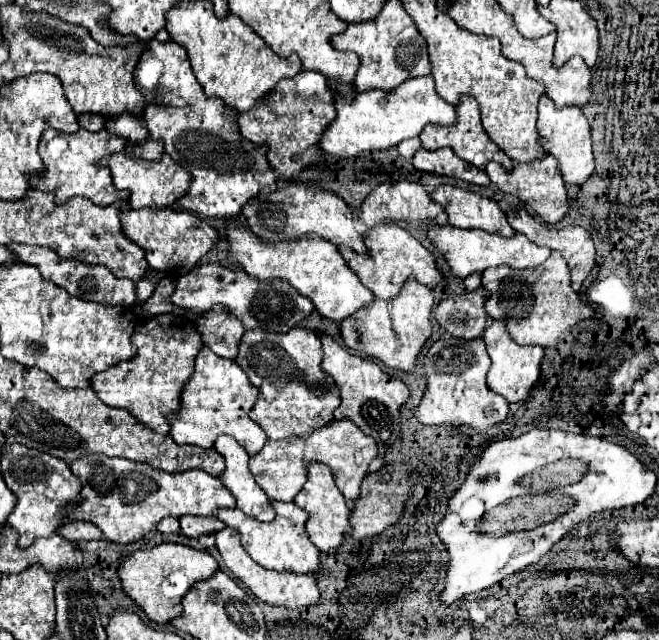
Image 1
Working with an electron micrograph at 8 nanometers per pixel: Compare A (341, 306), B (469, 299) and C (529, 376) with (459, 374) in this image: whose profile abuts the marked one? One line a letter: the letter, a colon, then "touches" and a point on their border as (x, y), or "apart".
A: apart
B: touches (464, 340)
C: touches (488, 371)

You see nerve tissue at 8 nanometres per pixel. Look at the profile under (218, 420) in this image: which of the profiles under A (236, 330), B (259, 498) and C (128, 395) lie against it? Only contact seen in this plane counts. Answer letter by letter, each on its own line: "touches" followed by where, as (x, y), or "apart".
A: touches (217, 354)
B: touches (236, 442)
C: touches (182, 389)

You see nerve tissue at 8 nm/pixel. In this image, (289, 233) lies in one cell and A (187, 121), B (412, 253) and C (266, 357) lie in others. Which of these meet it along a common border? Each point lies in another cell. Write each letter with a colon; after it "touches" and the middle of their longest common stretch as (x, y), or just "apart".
A: touches (256, 196)
B: touches (355, 250)
C: apart

